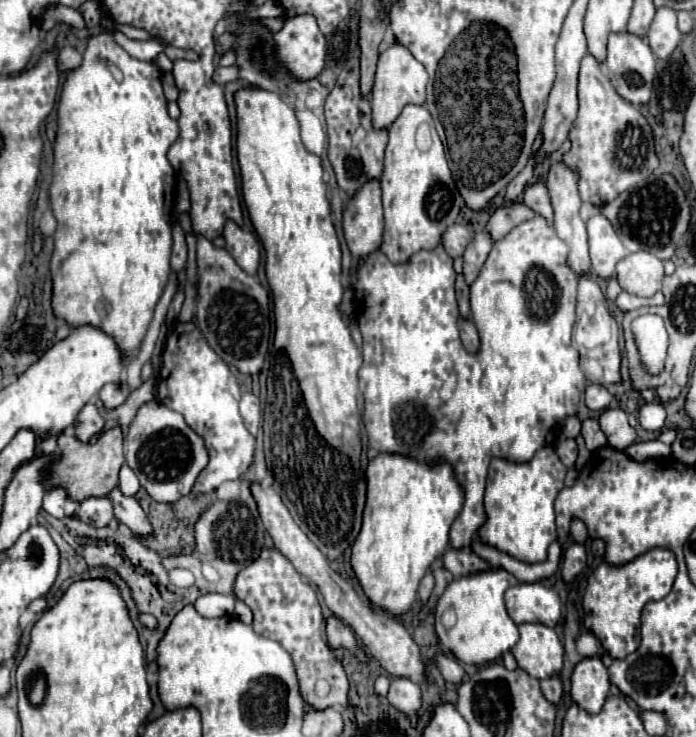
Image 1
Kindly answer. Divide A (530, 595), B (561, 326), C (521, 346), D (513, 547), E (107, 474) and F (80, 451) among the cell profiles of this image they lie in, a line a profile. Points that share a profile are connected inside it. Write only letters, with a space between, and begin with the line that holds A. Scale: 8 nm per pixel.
A
B C
D
E F

